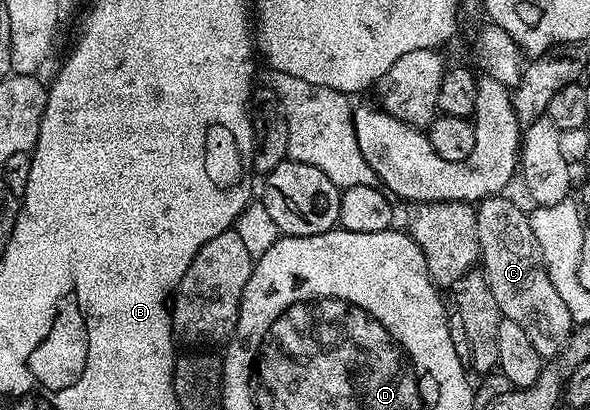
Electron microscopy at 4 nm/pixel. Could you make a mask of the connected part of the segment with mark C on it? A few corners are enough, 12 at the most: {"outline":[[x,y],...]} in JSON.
{"outline":[[507,194],[478,201],[481,271],[539,356],[573,321],[533,226]]}

